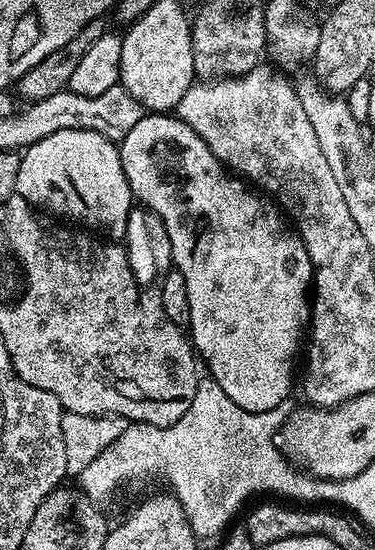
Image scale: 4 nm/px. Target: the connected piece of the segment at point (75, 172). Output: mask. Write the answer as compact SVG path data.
M85 130L54 132L54 136L46 136L46 140L38 140L38 144L23 151L16 194L25 198L33 208L65 214L81 222L76 223L81 227L112 240L125 237L128 214L134 206L132 189L122 168L119 145L98 132Z

